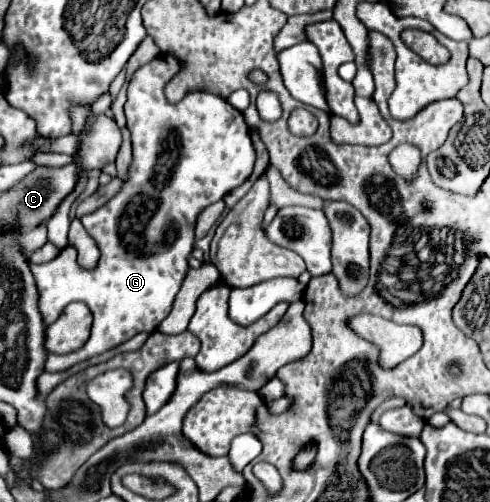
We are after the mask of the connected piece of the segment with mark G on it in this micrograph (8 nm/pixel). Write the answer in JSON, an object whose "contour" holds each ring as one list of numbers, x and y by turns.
{"contour":[[159,55,151,63,137,69,129,81,125,115,133,141,133,161,129,165,127,179,113,199,109,199,91,215,81,217,85,231,95,239,101,251,97,267,93,271,79,267,77,251,73,247,61,249,61,253,51,263,29,263,39,289,39,311,43,313,45,325,51,325,61,315,61,309,71,301,83,301,93,313,91,337,85,347,67,355,48,355,45,371,49,373,63,371,79,361,101,355,135,337,137,333,153,333,157,325,169,315,171,303,189,269,187,259,193,251,193,229,197,215,207,205,219,201,225,193,239,187,253,171,255,151,243,113,229,105,227,99,205,91,191,91,183,97,183,101,169,103,163,89,177,71,179,61,175,57]]}

